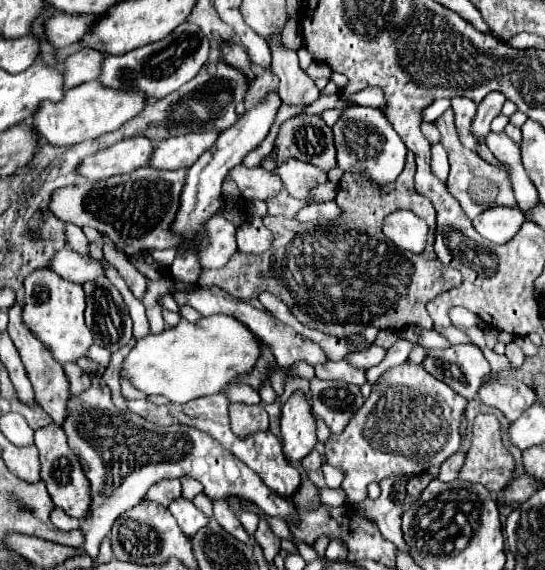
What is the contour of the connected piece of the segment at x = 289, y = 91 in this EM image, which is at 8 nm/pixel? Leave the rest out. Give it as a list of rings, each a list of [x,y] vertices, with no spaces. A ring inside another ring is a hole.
[[[281,35],[267,41],[273,51],[273,73],[281,79],[281,101],[287,105],[311,105],[320,96],[320,91],[313,79],[301,71],[297,53],[281,47]]]

